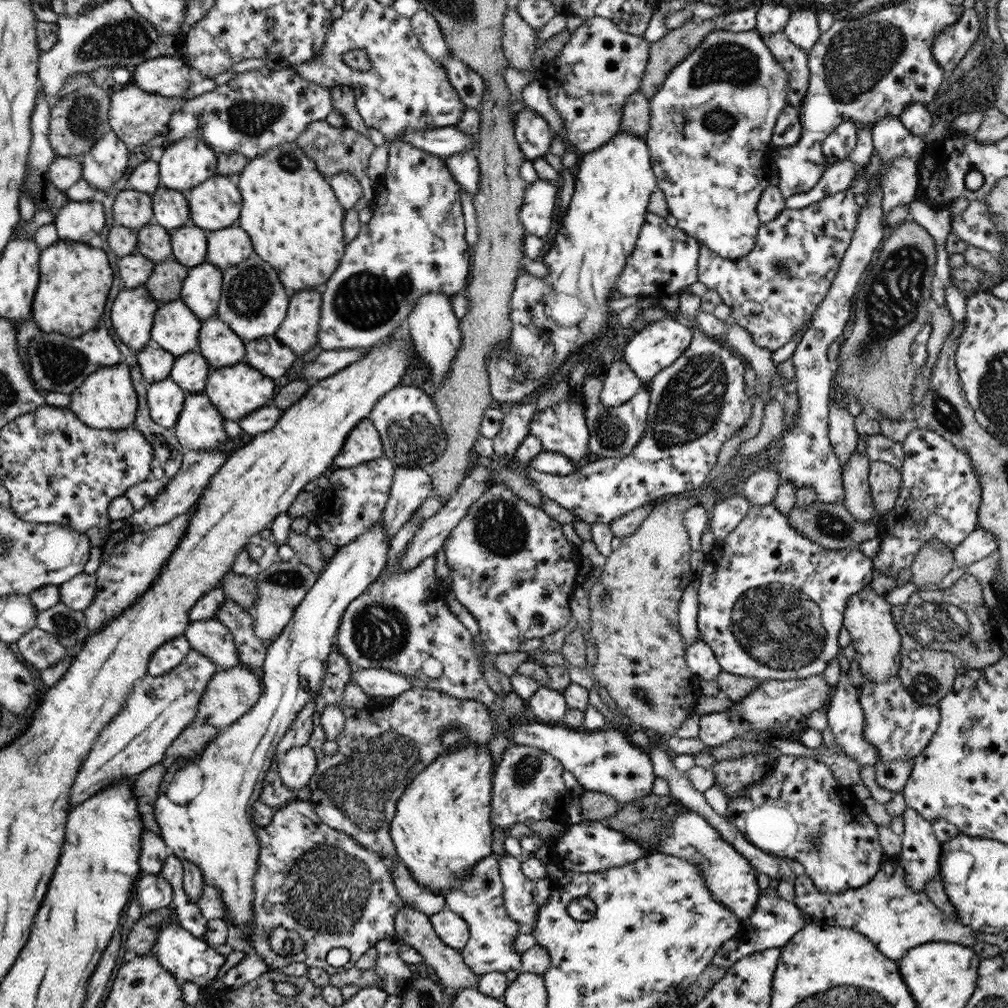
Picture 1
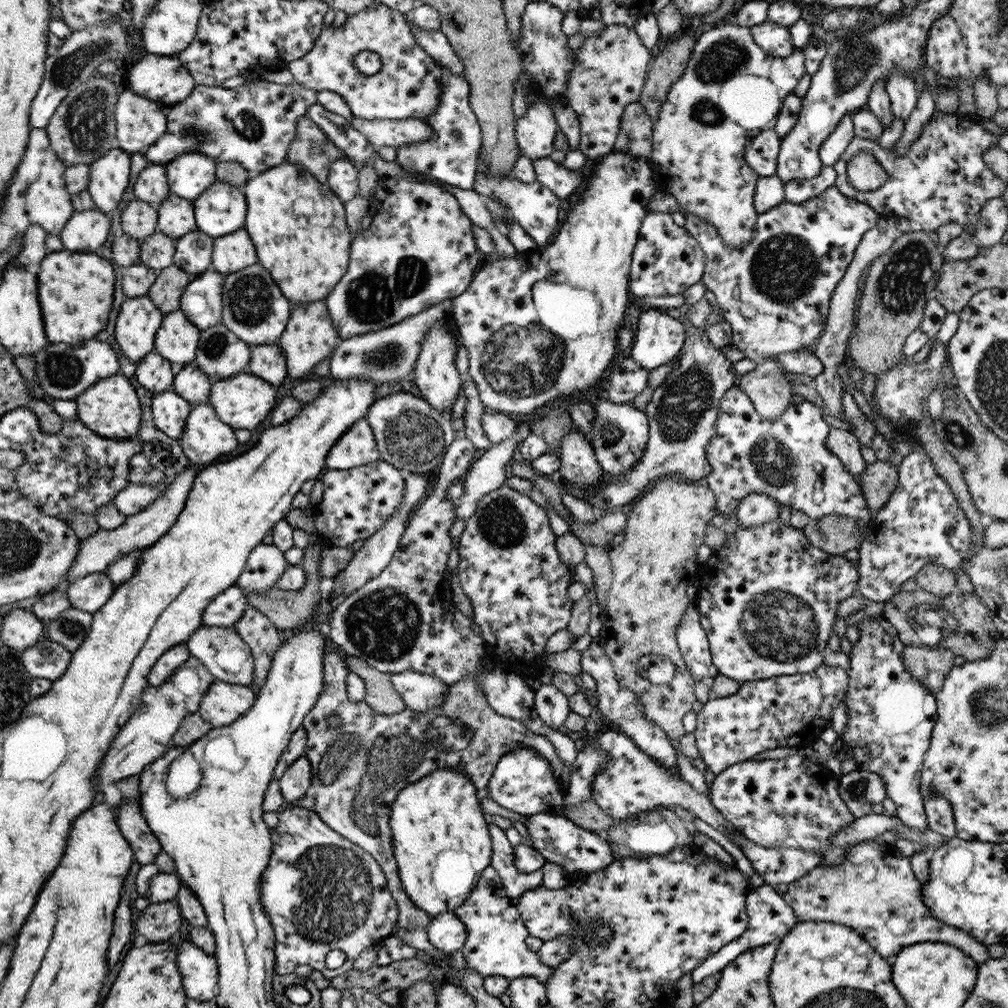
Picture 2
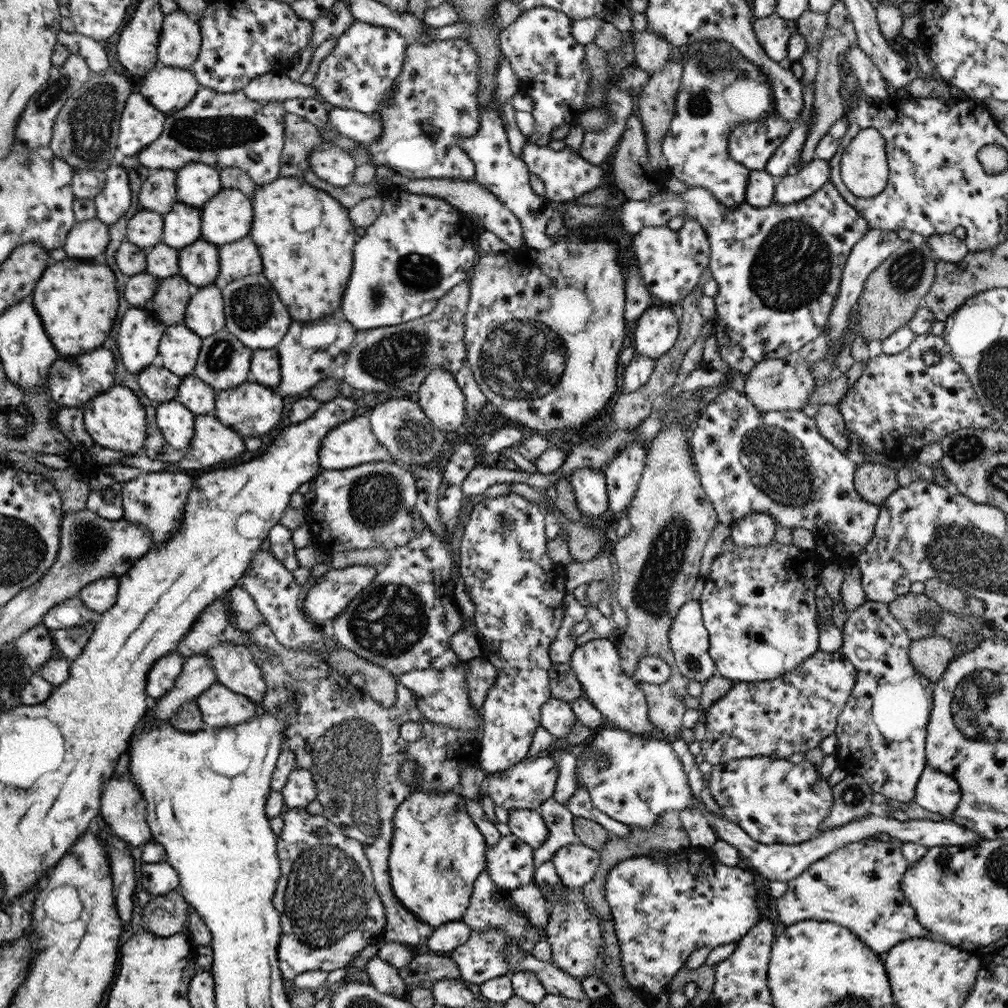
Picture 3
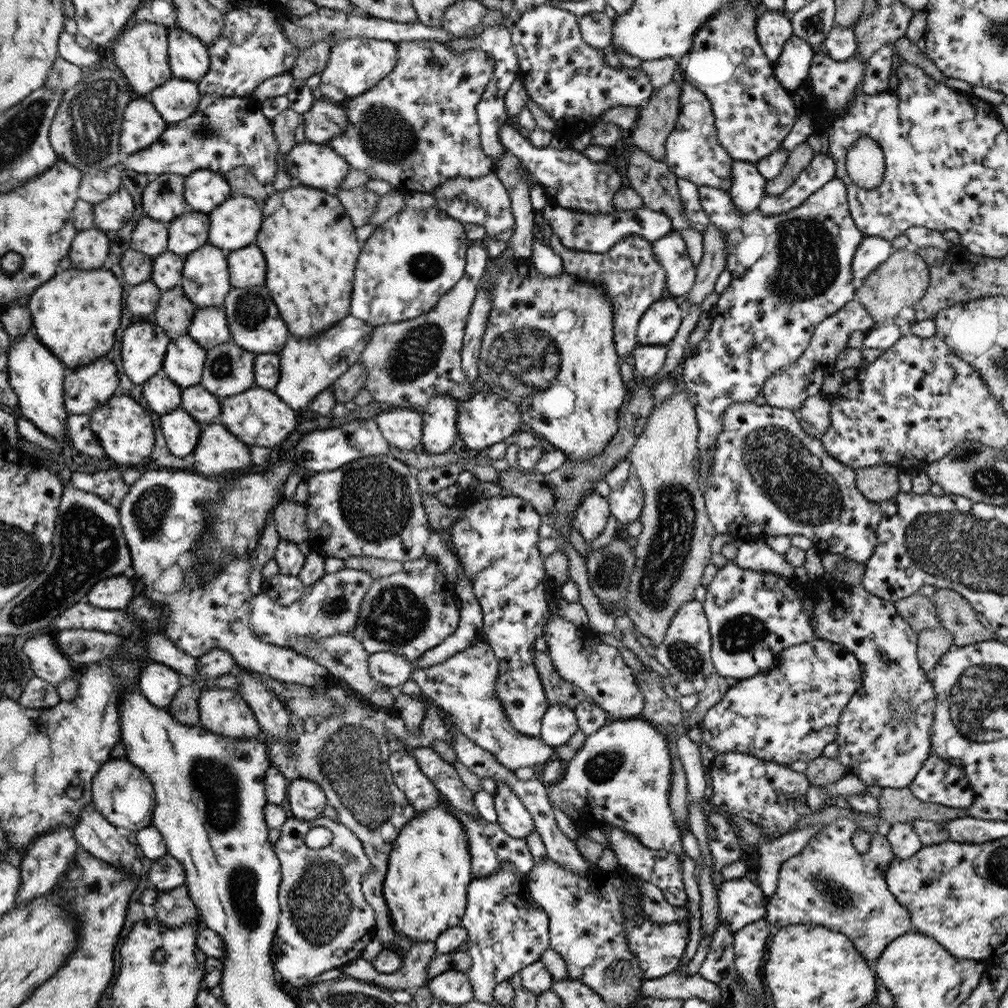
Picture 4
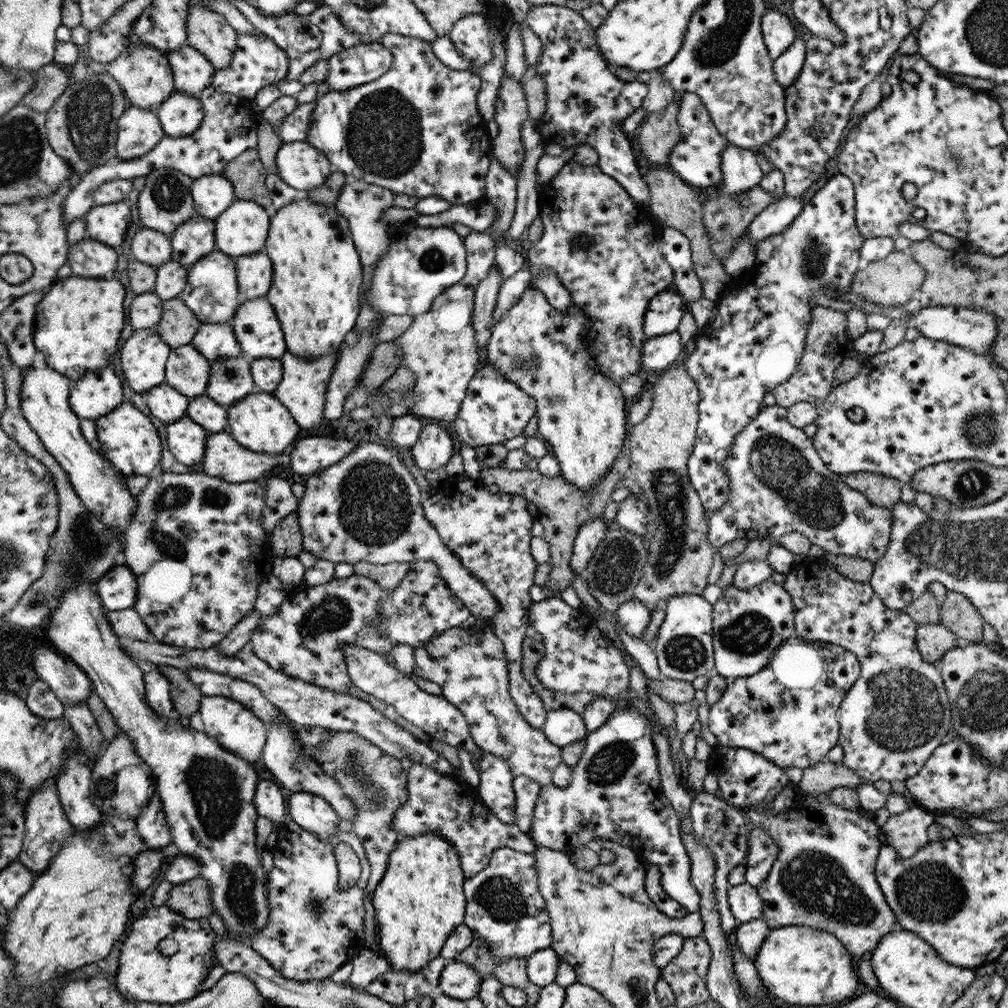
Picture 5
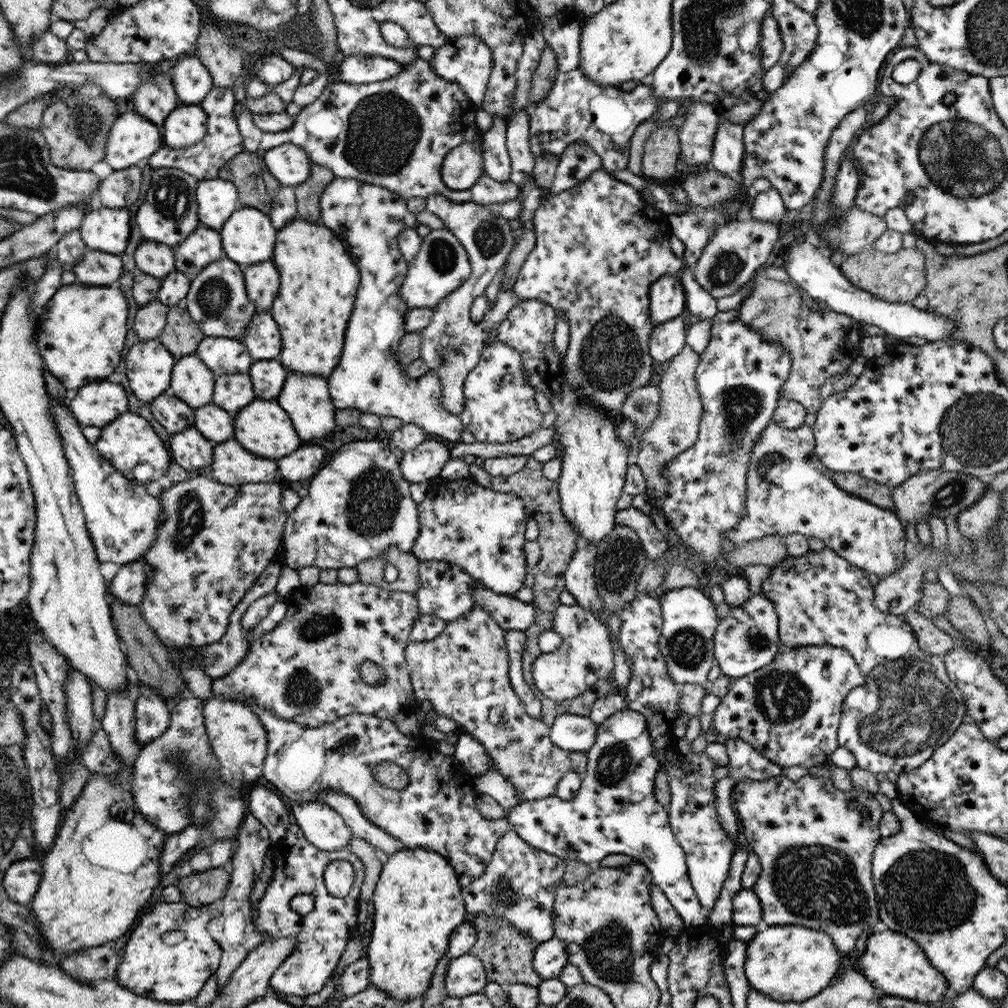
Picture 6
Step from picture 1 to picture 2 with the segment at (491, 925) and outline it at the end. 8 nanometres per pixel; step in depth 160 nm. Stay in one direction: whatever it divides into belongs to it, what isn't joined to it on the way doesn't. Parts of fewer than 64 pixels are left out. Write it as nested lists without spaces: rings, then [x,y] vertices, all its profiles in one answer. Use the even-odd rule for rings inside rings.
[[[488,867],[478,882],[478,887],[468,900],[453,912],[464,924],[467,939],[461,950],[466,964],[473,972],[483,978],[502,976],[506,979],[518,979],[524,976],[535,977],[542,984],[547,984],[552,977],[552,968],[542,964],[536,950],[527,944],[530,932],[525,920],[519,913],[517,904],[507,896],[502,878],[493,867]]]

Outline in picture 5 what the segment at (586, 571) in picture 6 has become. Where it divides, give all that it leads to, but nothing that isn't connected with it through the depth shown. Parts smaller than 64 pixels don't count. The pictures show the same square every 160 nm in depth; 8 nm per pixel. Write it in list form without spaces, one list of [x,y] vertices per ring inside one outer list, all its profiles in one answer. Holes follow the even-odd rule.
[[[599,516],[598,518],[593,518],[585,522],[580,527],[573,546],[573,555],[571,558],[574,578],[577,574],[583,576],[583,572],[589,565],[598,545],[604,540],[608,532],[606,521],[605,516]]]

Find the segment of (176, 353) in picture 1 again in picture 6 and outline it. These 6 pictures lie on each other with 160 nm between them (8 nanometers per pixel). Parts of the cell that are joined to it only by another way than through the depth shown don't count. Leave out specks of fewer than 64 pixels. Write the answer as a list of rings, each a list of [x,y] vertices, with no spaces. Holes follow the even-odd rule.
[[[196,354],[175,361],[169,389],[173,396],[186,401],[196,410],[213,402],[214,391],[215,375]]]

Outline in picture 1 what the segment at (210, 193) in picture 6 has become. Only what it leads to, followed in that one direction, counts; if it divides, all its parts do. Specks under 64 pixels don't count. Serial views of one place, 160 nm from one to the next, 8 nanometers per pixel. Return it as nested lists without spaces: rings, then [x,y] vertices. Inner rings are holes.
[[[187,136],[163,149],[164,154],[158,164],[160,180],[166,188],[188,192],[217,174],[215,150],[212,150],[211,146],[198,136]]]

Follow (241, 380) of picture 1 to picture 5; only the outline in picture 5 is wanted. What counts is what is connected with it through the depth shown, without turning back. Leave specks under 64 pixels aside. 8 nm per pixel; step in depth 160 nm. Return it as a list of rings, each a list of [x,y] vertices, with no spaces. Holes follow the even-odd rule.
[[[257,391],[239,400],[226,410],[228,413],[228,432],[244,448],[252,449],[252,452],[283,453],[290,444],[294,444],[294,440],[300,434],[300,426],[291,416],[291,410],[288,410],[282,401],[270,393]]]

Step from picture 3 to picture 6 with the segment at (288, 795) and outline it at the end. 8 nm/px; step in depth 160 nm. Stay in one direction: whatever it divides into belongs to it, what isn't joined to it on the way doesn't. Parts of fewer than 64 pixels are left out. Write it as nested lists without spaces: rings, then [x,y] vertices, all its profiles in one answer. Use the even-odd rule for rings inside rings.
[[[318,800],[294,803],[292,814],[296,825],[303,829],[303,836],[320,851],[334,852],[349,847],[352,839],[347,821],[331,805]]]

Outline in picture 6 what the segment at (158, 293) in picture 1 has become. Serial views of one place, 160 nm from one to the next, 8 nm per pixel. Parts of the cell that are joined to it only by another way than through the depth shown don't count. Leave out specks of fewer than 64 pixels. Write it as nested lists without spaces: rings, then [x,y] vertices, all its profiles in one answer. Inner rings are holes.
[[[182,304],[169,307],[166,326],[158,339],[178,361],[184,356],[194,355],[205,335]]]

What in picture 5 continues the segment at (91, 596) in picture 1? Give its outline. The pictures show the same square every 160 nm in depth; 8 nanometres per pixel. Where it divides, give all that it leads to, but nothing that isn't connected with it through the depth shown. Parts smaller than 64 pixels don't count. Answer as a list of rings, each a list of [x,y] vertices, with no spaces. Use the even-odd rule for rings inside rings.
[[[126,564],[114,566],[95,583],[106,611],[133,608],[138,598],[139,585],[135,573]]]

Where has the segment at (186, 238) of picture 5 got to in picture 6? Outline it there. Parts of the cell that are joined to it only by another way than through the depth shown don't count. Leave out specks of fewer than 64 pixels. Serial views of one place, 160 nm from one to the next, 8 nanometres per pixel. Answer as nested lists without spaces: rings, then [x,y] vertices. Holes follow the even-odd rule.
[[[201,225],[175,251],[175,269],[193,277],[224,256],[222,236],[216,229]]]

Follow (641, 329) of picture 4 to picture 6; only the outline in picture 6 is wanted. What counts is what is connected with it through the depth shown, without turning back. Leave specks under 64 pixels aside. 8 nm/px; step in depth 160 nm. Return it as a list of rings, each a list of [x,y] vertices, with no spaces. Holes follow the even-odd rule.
[[[664,275],[651,284],[649,313],[653,326],[687,314],[685,290],[679,275]]]

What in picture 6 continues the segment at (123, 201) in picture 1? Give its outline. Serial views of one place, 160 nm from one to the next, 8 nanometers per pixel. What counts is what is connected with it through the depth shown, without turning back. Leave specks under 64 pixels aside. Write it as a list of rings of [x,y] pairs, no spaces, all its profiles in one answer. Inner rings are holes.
[[[143,239],[136,247],[133,257],[139,271],[158,279],[175,269],[174,248],[155,240]]]

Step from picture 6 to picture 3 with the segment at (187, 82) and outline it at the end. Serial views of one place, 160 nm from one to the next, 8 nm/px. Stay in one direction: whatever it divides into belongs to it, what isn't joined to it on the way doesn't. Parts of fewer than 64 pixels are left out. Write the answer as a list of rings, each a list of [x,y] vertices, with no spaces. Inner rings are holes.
[[[182,9],[164,16],[158,52],[163,66],[189,69],[197,62],[202,47],[199,23]]]

